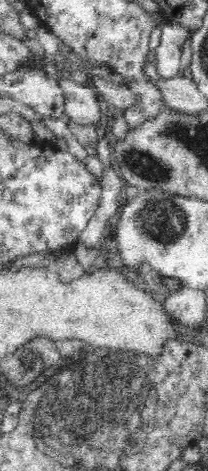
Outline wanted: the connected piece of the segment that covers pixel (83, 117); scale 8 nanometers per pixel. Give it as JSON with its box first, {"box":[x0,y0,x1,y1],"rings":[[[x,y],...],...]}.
{"box":[58,71,102,127],"rings":[[[64,71],[64,79],[58,81],[65,94],[65,110],[63,117],[76,127],[98,127],[102,119],[100,103],[94,91],[80,85],[71,78],[68,71]]]}

